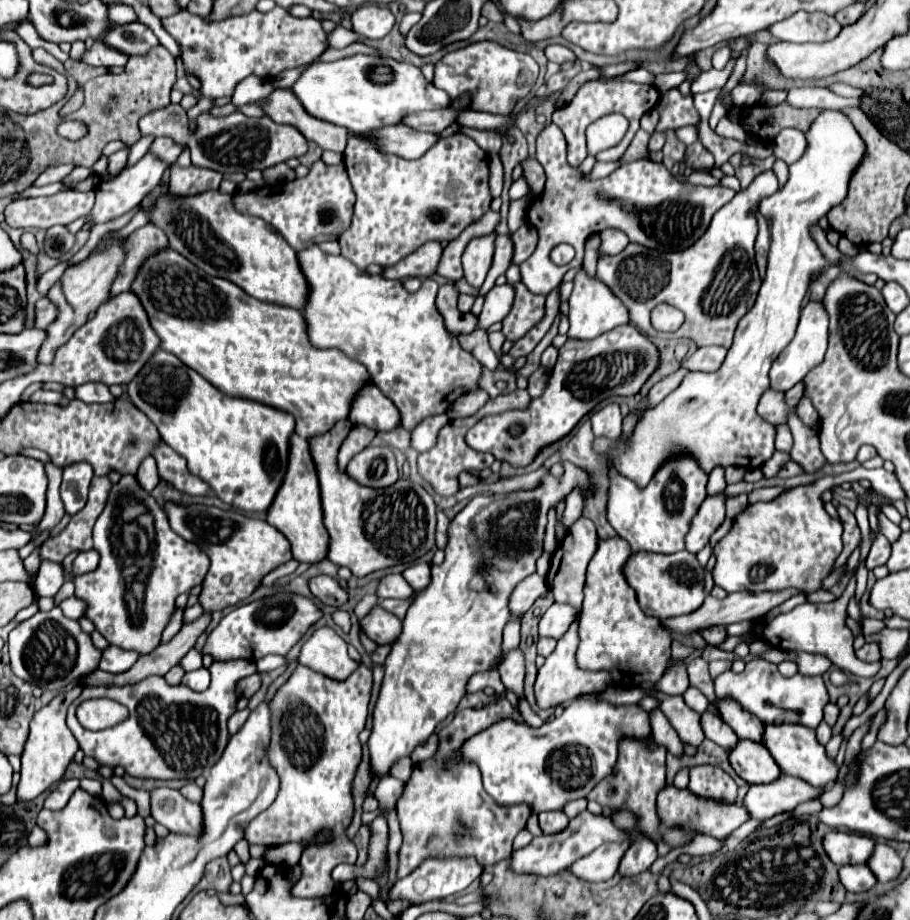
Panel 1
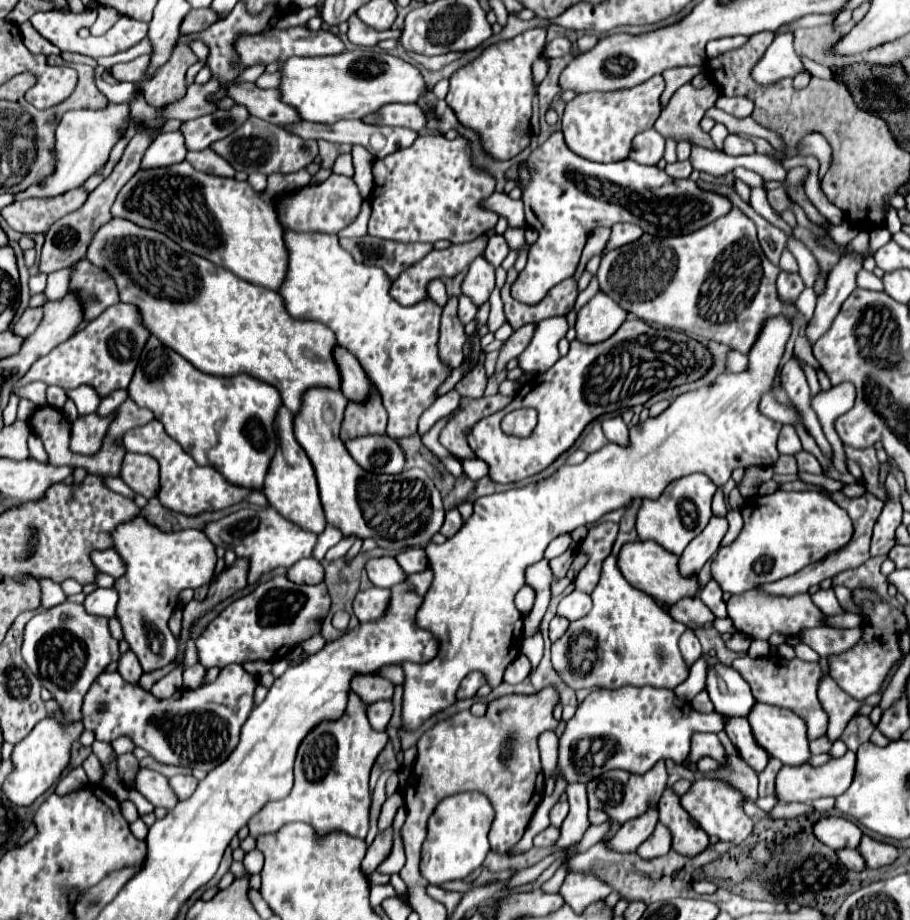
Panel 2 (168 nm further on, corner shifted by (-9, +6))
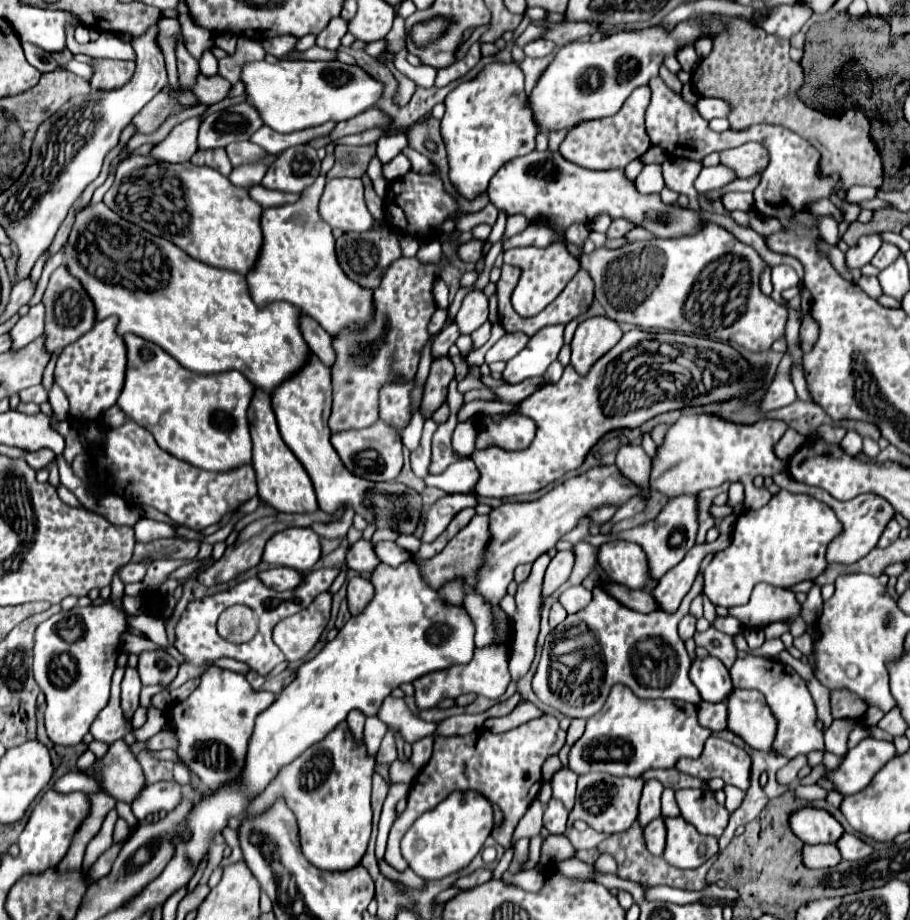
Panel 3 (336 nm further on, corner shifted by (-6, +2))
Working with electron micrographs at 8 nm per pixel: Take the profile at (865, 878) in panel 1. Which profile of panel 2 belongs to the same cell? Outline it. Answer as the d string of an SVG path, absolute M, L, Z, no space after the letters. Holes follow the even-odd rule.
M840 849L838 851L838 859L848 869L858 869L858 871L864 869L864 859L862 859L862 855L856 849Z

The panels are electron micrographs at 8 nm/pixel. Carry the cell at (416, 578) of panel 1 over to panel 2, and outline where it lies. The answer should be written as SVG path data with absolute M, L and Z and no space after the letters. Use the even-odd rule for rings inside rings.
M416 547L416 549L406 549L406 551L398 553L394 559L400 563L400 567L404 569L406 575L420 573L420 571L424 571L426 565L428 565L428 559L426 559L426 555L424 555L424 549L420 549L420 547Z

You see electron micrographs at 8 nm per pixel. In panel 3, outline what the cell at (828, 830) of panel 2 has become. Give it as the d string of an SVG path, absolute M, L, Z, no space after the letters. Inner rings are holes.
M803 807L793 813L791 829L807 845L837 843L845 833L835 817L831 817L823 809L811 809L811 807Z

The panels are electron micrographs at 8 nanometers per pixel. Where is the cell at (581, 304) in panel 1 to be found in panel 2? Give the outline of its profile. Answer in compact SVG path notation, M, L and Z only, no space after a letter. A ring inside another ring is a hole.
M596 293L594 299L584 305L576 319L576 339L582 343L602 343L612 337L624 323L626 311L618 307L604 293Z

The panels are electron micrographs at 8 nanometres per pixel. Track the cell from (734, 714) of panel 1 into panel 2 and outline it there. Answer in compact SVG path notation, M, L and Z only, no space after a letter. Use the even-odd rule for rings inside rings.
M724 663L708 667L706 691L716 711L728 717L748 717L752 703L756 703L742 675Z

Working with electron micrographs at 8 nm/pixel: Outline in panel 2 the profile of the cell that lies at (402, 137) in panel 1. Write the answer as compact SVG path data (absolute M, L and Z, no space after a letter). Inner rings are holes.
M342 120L336 125L312 125L306 121L300 121L296 125L282 125L282 129L288 129L290 133L302 137L302 139L324 139L324 141L332 141L332 143L352 143L352 145L362 145L366 147L376 159L386 157L388 153L394 153L396 149L406 149L414 143L414 139L418 137L416 131L404 129L404 127L380 127L380 125L366 125L362 120Z

